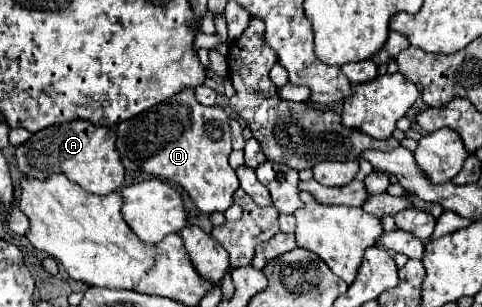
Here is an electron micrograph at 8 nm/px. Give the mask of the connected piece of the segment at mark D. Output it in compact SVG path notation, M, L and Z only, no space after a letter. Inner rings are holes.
M183 89L149 111L123 121L117 127L117 151L123 157L129 157L145 173L181 185L203 213L225 213L233 205L233 193L239 189L239 179L227 161L231 153L229 115L221 107L199 105L193 89ZM215 127L223 129L219 141L211 137Z

